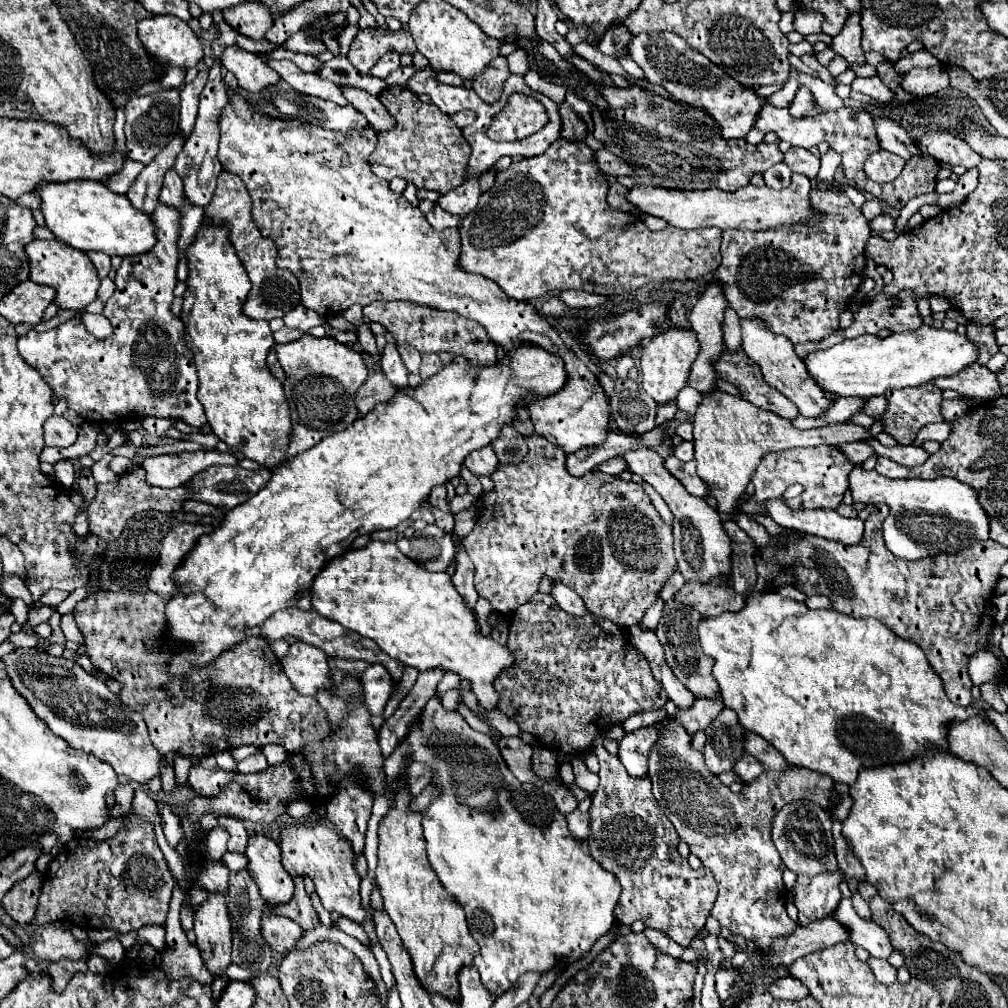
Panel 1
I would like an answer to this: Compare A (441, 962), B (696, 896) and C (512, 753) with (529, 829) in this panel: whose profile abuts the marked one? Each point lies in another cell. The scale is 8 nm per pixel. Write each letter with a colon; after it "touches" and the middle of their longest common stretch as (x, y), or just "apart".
A: touches (447, 891)
B: touches (608, 871)
C: touches (508, 767)

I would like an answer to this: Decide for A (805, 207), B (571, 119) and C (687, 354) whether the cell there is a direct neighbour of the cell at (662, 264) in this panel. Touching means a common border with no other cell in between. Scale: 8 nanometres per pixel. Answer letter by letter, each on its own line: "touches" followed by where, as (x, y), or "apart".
A: touches (696, 228)
B: touches (571, 139)
C: apart

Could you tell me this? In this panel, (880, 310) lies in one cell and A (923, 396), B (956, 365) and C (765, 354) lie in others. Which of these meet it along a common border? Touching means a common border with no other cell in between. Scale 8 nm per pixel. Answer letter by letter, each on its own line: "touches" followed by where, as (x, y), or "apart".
A: apart
B: touches (839, 342)
C: touches (796, 353)

